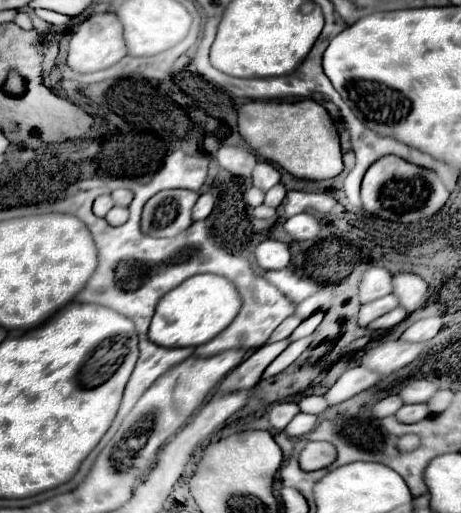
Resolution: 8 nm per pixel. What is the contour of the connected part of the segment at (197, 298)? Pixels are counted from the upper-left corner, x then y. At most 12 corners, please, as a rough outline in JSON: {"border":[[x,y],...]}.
{"border":[[193,275],[159,301],[149,339],[199,347],[225,331],[241,297]]}

